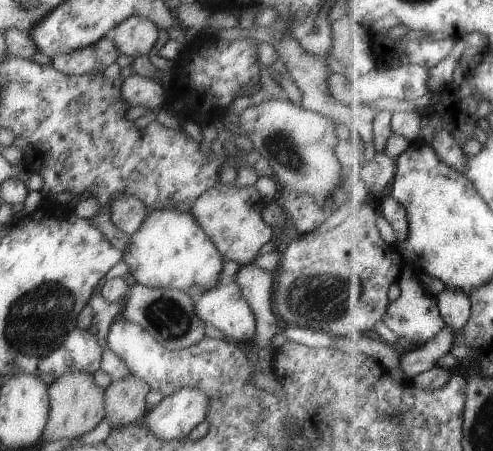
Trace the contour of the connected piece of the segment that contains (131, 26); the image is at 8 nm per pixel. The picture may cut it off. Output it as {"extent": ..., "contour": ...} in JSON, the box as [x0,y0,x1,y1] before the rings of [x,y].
{"extent":[110,15,158,59],"contour":[[[135,15],[118,24],[110,36],[121,54],[136,59],[154,48],[158,27],[154,22]]]}

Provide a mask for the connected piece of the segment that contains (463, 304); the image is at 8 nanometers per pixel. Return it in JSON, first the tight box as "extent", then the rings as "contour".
{"extent":[438,287,473,334],"contour":[[[446,287],[438,296],[438,305],[445,322],[458,334],[464,334],[473,309],[471,295],[462,289]]]}

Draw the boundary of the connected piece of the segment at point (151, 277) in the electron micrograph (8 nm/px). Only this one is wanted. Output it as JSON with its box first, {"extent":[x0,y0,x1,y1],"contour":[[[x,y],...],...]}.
{"extent":[123,208,225,291],"contour":[[[172,208],[155,209],[148,214],[140,229],[131,237],[130,245],[123,253],[123,260],[130,268],[132,280],[154,289],[168,288],[187,291],[192,286],[201,286],[208,291],[225,282],[225,280],[220,280],[225,263],[223,254],[218,251],[191,213],[182,213]]]}

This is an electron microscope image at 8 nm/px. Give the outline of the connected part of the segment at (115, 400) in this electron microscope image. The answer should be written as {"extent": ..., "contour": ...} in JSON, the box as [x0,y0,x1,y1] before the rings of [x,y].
{"extent":[105,376,151,428],"contour":[[[136,376],[112,382],[105,390],[105,418],[112,428],[142,424],[149,408],[146,396],[151,389]]]}

